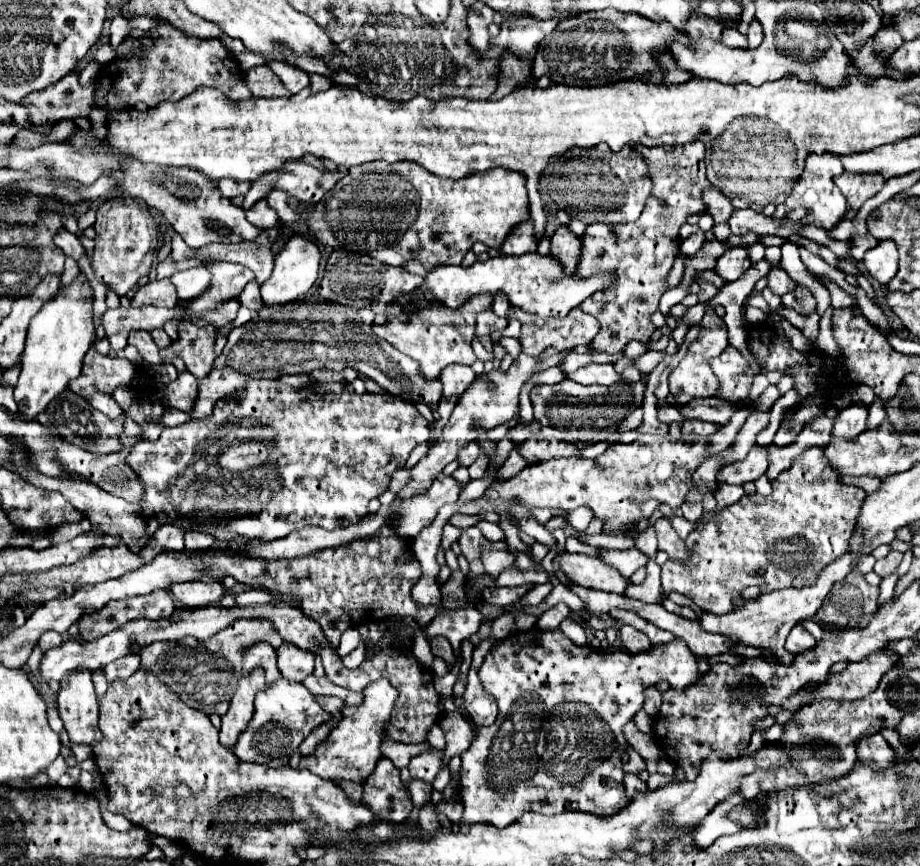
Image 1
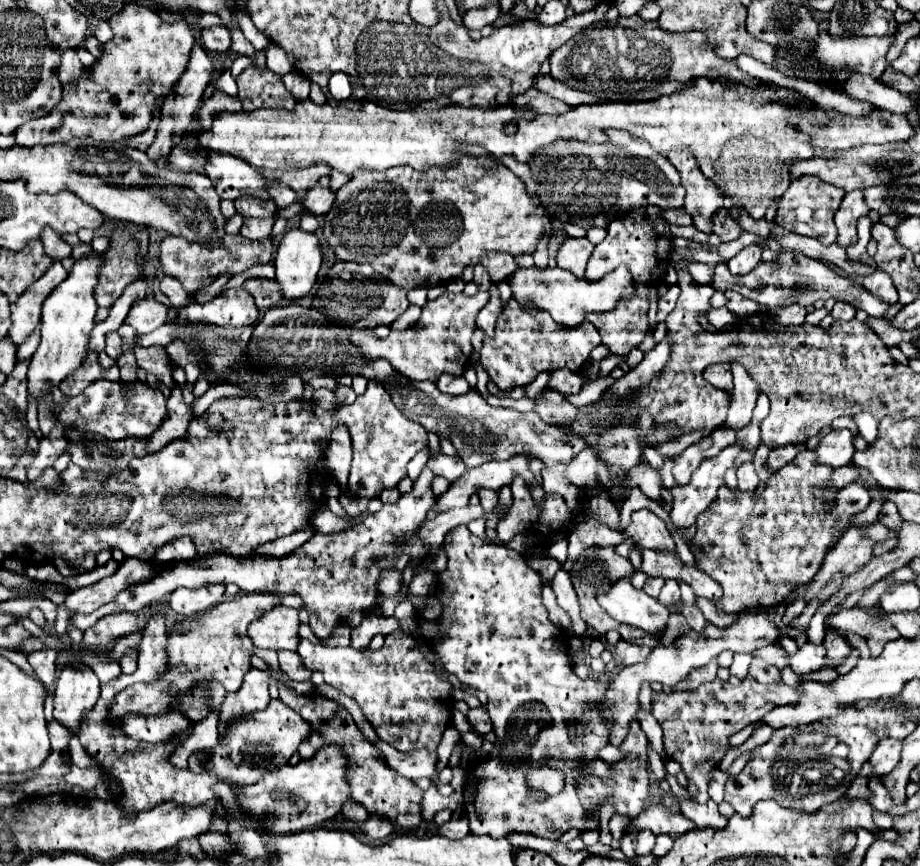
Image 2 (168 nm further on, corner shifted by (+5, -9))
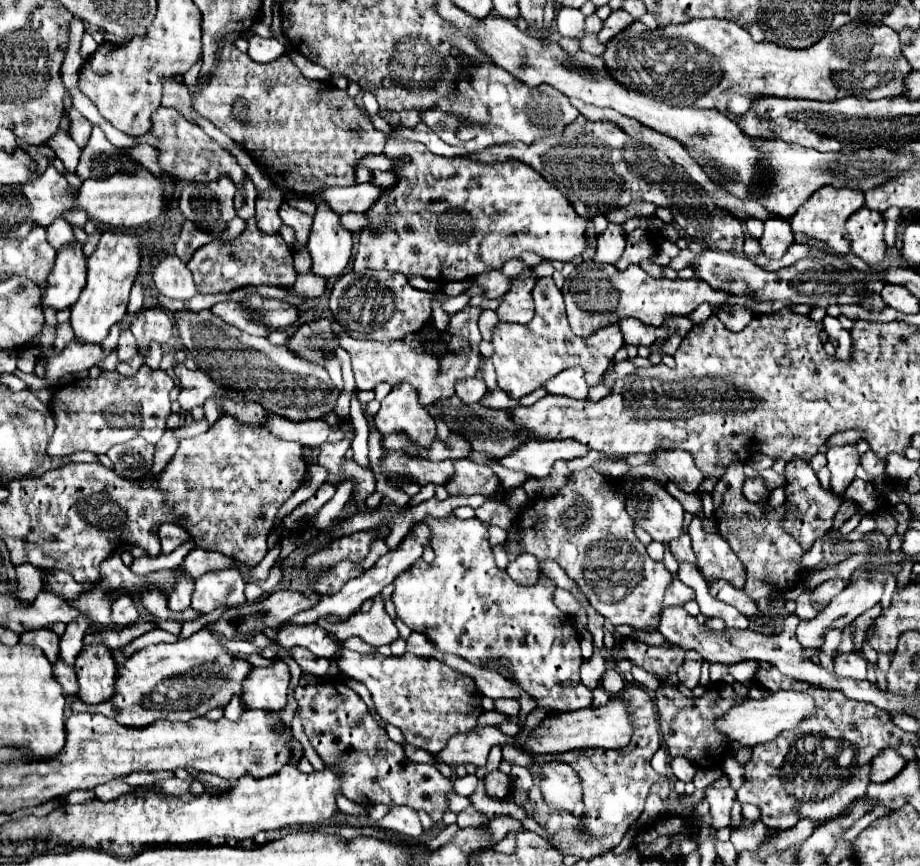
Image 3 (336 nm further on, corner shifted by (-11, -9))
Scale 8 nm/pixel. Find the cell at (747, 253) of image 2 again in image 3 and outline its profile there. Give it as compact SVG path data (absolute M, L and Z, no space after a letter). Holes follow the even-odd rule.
M768 219L764 223L764 235L758 239L762 255L768 259L780 259L788 245L794 241L790 223L784 219Z

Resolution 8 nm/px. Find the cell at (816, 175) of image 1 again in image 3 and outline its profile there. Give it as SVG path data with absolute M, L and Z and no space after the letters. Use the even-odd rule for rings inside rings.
M828 185L828 187L824 187L820 191L814 191L810 195L810 199L790 219L790 225L792 225L794 233L804 233L808 237L820 239L820 241L828 243L828 247L832 247L836 253L848 253L850 243L848 243L848 235L846 235L846 219L854 211L858 211L862 205L864 205L864 193L862 191L836 189L836 187Z

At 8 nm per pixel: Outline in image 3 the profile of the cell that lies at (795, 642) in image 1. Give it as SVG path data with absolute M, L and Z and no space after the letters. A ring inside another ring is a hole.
M860 651L840 653L834 659L834 673L838 677L852 677L852 679L866 679L868 661L860 655Z

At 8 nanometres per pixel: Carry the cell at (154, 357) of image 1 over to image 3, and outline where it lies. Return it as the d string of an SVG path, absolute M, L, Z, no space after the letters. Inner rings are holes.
M176 363L174 373L184 387L184 391L178 395L178 403L184 411L192 411L196 405L204 405L210 395L224 395L226 391L216 385L204 371L190 371L184 367L184 363Z

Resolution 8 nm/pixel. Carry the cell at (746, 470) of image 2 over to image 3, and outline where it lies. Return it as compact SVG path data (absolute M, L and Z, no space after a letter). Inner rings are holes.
M762 477L746 479L746 483L744 483L744 495L750 501L762 501L768 495L768 487L766 487L764 479Z

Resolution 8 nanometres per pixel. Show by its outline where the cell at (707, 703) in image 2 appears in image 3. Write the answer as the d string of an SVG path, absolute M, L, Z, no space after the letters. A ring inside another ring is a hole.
M714 683L704 691L702 697L686 697L676 689L676 685L660 685L654 699L656 699L656 711L660 715L660 733L664 737L668 753L672 757L682 755L700 769L720 767L724 753L732 741L724 733L716 731L714 723L730 707L742 703L744 697L740 697L732 685Z

